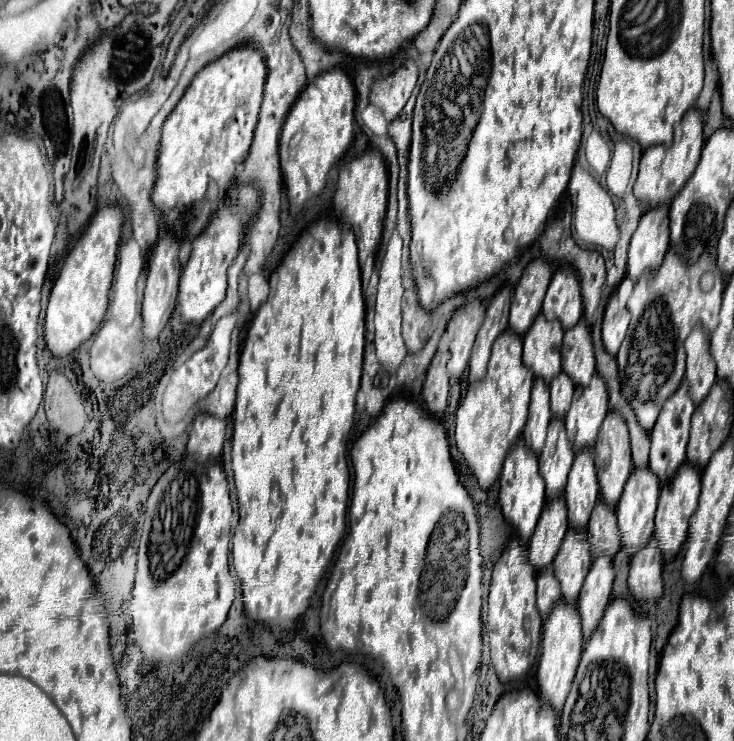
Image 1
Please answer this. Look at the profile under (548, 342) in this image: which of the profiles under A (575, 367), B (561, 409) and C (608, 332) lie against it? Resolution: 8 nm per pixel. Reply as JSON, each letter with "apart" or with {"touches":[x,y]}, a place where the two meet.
{"A":{"touches":[560,350]},"B":{"touches":[554,376]},"C":"apart"}

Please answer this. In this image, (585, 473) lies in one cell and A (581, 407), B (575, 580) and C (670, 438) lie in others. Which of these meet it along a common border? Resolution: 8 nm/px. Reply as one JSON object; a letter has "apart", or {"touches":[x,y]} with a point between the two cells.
{"A":{"touches":[583,450]},"B":{"touches":[577,530]},"C":"apart"}

